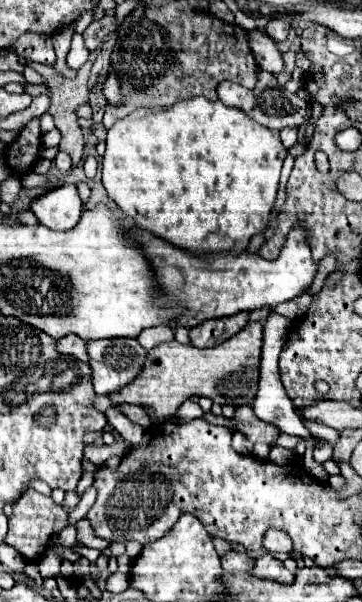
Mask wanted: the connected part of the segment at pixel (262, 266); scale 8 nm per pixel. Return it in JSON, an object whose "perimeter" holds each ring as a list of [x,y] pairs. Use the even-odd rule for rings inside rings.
{"perimeter":[[[297,222],[276,260],[264,260],[258,254],[248,250],[240,254],[218,252],[218,254],[192,254],[184,248],[172,246],[170,242],[154,236],[152,232],[140,230],[136,240],[144,246],[144,254],[154,262],[158,284],[164,288],[170,298],[176,298],[180,304],[186,302],[186,316],[178,318],[180,326],[194,328],[198,322],[210,318],[232,316],[242,310],[256,310],[262,306],[276,308],[282,302],[288,302],[304,294],[318,272],[318,262],[312,258],[308,241],[305,238],[305,226]]]}

